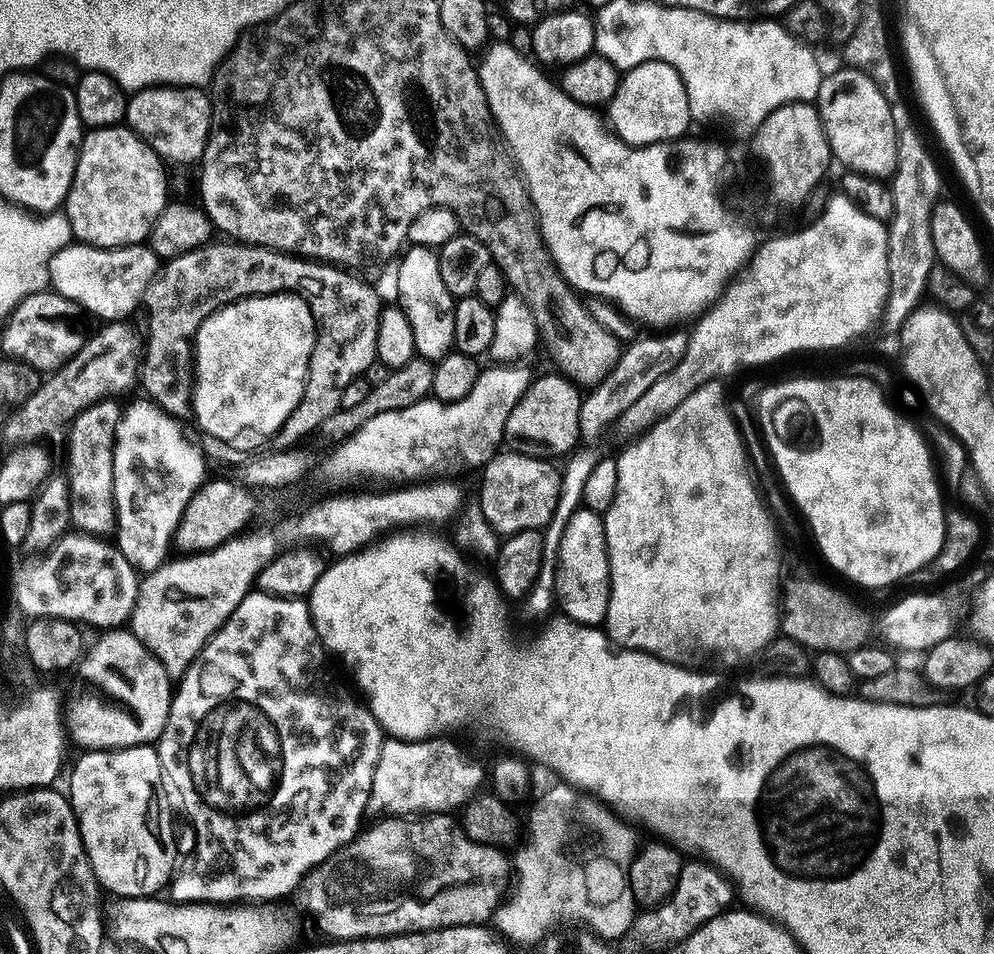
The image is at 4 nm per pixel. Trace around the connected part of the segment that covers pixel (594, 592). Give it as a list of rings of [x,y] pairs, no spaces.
[[[579,507],[562,530],[562,542],[556,559],[555,603],[559,611],[579,624],[603,625],[610,598],[610,566],[604,533],[604,517]]]

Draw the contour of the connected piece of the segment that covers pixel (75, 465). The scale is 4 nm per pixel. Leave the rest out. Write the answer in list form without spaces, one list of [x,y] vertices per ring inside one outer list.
[[[103,400],[83,410],[69,425],[68,464],[64,475],[68,482],[70,523],[88,535],[109,535],[115,529],[116,510],[113,498],[113,448],[121,405]]]

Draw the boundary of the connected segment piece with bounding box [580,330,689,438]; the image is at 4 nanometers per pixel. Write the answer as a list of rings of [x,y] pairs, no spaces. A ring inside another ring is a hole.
[[[668,330],[663,334],[648,334],[652,336],[644,336],[641,340],[634,341],[629,348],[627,345],[621,351],[614,370],[610,370],[610,374],[606,374],[604,381],[589,391],[592,392],[589,396],[587,393],[581,399],[581,437],[596,436],[607,424],[608,427],[613,425],[617,417],[621,416],[627,407],[634,406],[634,402],[638,402],[638,398],[642,398],[642,394],[646,394],[646,390],[650,390],[650,386],[654,386],[654,382],[658,382],[658,378],[662,378],[662,374],[674,370],[674,366],[678,366],[678,362],[682,362],[682,358],[686,354],[689,333],[680,331],[684,330]]]

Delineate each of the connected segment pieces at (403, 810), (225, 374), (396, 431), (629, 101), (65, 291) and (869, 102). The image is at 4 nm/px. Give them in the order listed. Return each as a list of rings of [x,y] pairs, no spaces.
[[[452,738],[430,740],[385,739],[374,766],[374,782],[366,809],[372,818],[415,817],[417,814],[448,814],[464,805],[481,791],[486,768],[464,757]]]
[[[272,293],[270,295],[249,296],[240,300],[232,301],[232,308],[220,312],[218,316],[210,318],[202,330],[200,330],[200,349],[194,352],[194,378],[193,384],[198,387],[198,416],[202,424],[218,434],[218,436],[232,436],[236,430],[250,426],[262,432],[268,432],[276,428],[278,424],[284,424],[290,416],[288,410],[294,410],[301,400],[308,379],[309,356],[313,352],[316,341],[316,323],[313,320],[313,312],[310,310],[308,301],[299,293]]]
[[[492,366],[485,367],[478,374],[478,382],[474,382],[474,390],[466,394],[458,402],[443,404],[441,400],[429,398],[414,402],[414,406],[406,406],[402,410],[386,410],[382,414],[374,414],[370,422],[361,426],[354,435],[341,440],[336,448],[324,460],[320,472],[333,484],[333,489],[344,490],[347,484],[356,484],[359,480],[400,480],[396,482],[420,482],[431,474],[435,468],[443,464],[465,464],[468,468],[479,469],[488,463],[505,443],[504,427],[510,410],[518,402],[518,398],[526,391],[530,383],[530,375],[524,366]]]
[[[642,62],[638,66],[627,69],[621,75],[620,85],[614,98],[606,105],[606,120],[613,132],[628,144],[657,144],[663,140],[679,140],[685,135],[688,124],[693,123],[690,114],[690,102],[686,94],[686,86],[674,70],[666,62]]]
[[[73,242],[64,247],[58,254],[52,256],[48,267],[49,283],[53,291],[60,296],[70,298],[80,305],[83,311],[88,311],[100,318],[101,321],[123,321],[136,308],[139,309],[145,291],[160,269],[160,258],[153,249],[146,244],[132,244],[122,248],[96,248],[88,244]]]
[[[849,66],[841,67],[821,79],[814,101],[835,163],[845,164],[843,167],[847,171],[860,172],[863,176],[891,177],[900,157],[896,145],[898,123],[892,117],[893,105],[888,104],[882,91],[866,74]]]

